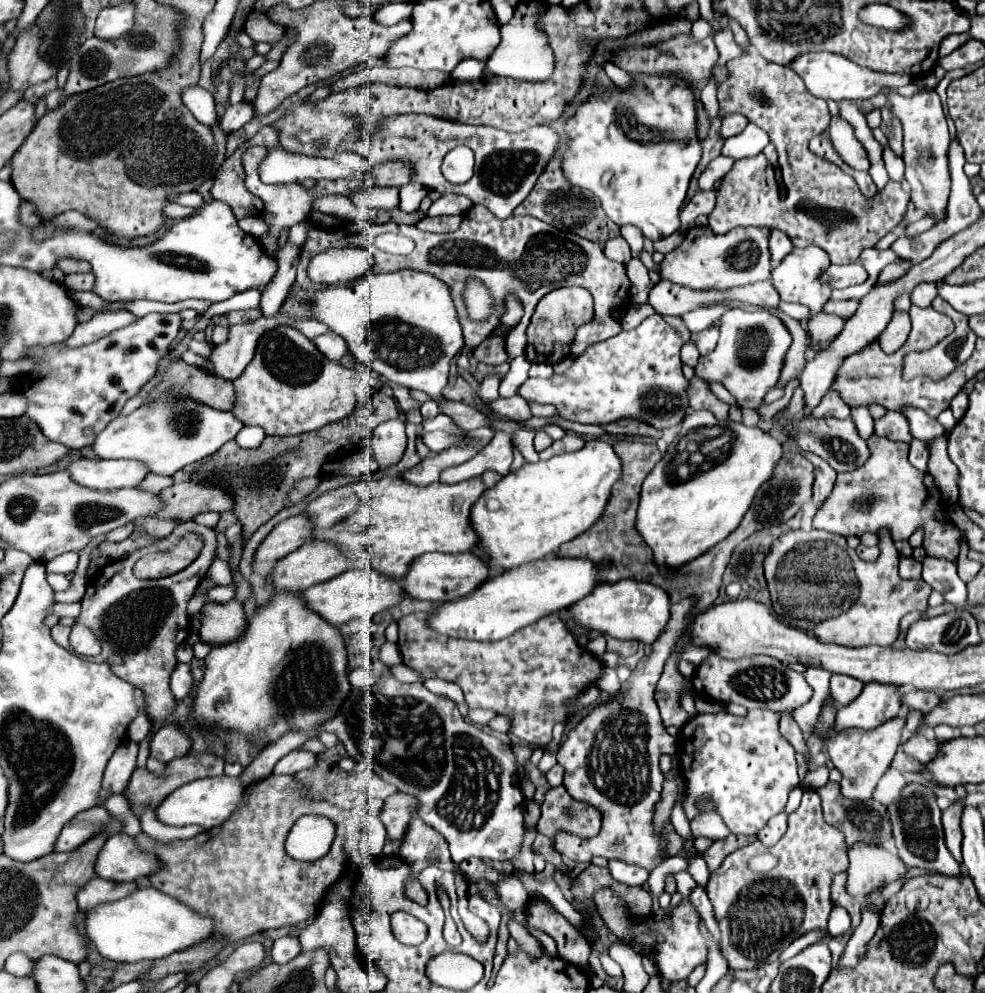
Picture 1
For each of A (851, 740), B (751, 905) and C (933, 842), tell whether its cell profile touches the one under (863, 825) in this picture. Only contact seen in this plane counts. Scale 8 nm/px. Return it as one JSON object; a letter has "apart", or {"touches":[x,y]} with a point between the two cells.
{"A":{"touches":[849,797]},"B":{"touches":[827,821]},"C":{"touches":[889,823]}}

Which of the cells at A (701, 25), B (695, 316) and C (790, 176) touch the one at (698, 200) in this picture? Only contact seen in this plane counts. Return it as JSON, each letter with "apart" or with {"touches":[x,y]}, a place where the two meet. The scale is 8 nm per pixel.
{"A":"apart","B":"apart","C":{"touches":[715,203]}}

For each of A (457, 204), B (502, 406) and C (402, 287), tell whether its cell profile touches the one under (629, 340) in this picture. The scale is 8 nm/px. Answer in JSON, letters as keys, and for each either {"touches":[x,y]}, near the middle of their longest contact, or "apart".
{"A":"apart","B":{"touches":[522,396]},"C":"apart"}

